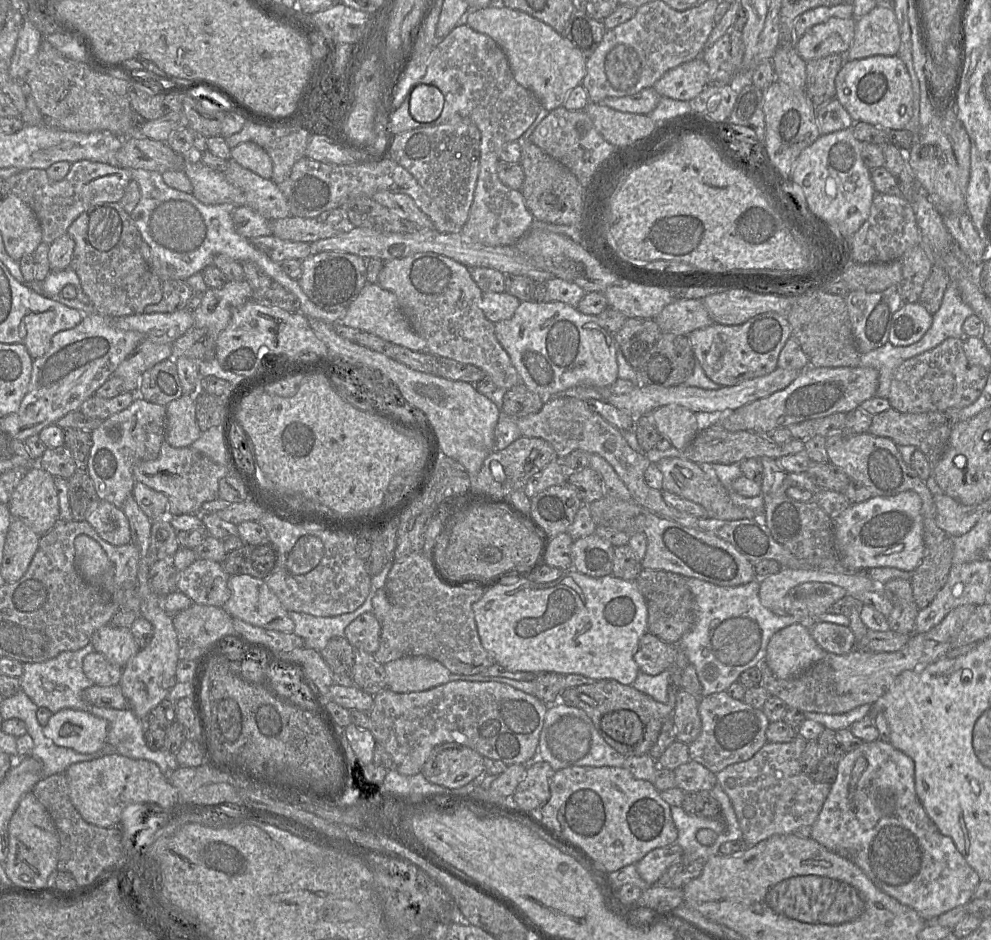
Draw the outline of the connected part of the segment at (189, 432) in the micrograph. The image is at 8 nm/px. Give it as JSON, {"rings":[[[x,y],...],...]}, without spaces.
{"rings":[[[183,394],[166,405],[165,441],[170,446],[190,447],[201,434],[193,397]]]}

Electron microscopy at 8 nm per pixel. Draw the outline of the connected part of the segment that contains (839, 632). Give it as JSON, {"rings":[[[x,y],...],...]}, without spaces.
{"rings":[[[822,621],[806,624],[813,639],[826,653],[844,655],[855,649],[855,636],[849,627]]]}

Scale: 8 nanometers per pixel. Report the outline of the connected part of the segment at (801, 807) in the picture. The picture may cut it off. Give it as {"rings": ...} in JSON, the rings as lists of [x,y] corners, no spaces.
{"rings":[[[800,736],[791,742],[767,741],[750,759],[729,765],[716,774],[717,783],[731,800],[742,831],[742,839],[749,846],[773,835],[794,834],[802,838],[811,837],[812,826],[818,818],[831,785],[814,782],[803,772],[800,758],[806,743],[807,740]]]}

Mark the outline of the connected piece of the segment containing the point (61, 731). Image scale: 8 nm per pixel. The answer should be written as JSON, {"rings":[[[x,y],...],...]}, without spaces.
{"rings":[[[62,709],[54,713],[43,727],[43,734],[60,747],[82,754],[104,748],[108,722],[89,712]]]}

